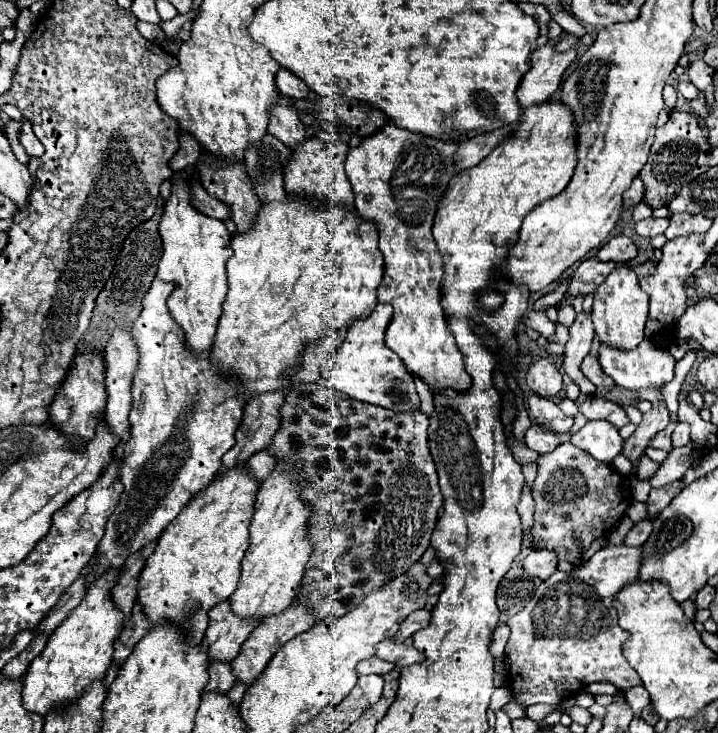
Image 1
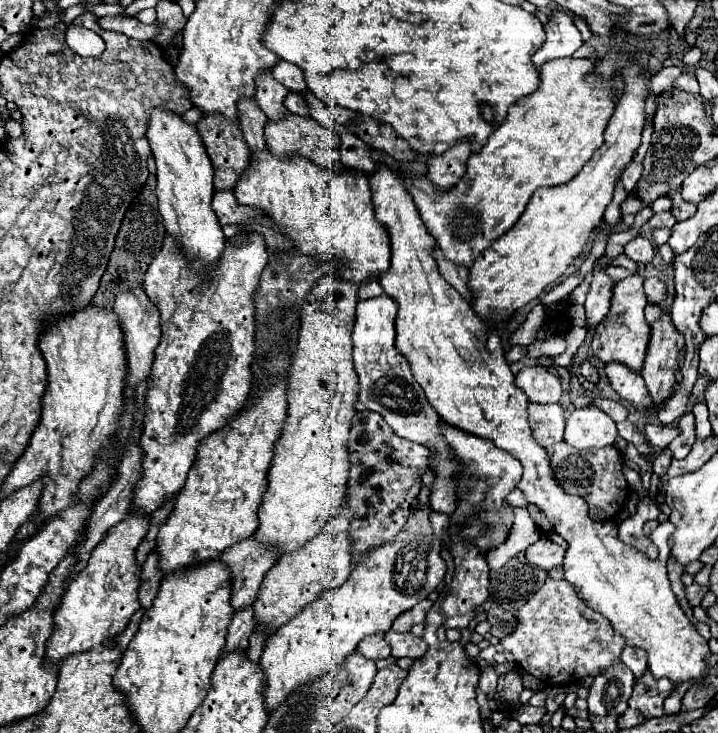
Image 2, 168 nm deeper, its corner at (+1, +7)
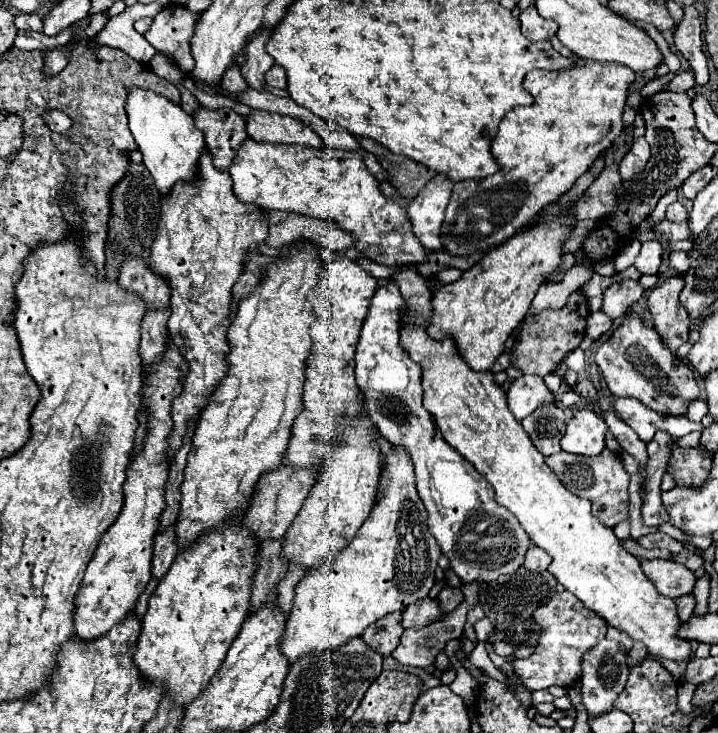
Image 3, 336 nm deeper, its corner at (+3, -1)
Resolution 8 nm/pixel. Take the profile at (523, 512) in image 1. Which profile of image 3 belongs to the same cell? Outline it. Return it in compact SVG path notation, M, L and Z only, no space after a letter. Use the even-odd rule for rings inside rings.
M462 585L462 593L464 593L462 605L456 611L448 613L444 619L422 629L406 629L398 649L392 651L392 657L402 665L414 667L432 665L436 655L446 647L446 643L462 635L466 613L478 599L478 585Z

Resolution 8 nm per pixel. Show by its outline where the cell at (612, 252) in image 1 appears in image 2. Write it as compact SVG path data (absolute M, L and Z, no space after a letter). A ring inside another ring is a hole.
M636 237L636 239L632 239L630 243L626 243L626 247L624 247L624 255L626 257L630 257L632 261L636 261L636 263L650 263L652 259L654 259L654 255L656 255L656 251L654 251L654 245L648 241L648 239L644 239L644 237Z

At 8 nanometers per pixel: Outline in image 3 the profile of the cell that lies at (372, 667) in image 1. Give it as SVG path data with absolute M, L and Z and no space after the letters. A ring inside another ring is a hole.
M402 611L398 613L390 613L388 617L382 617L380 621L376 621L374 625L368 625L368 629L364 631L364 641L368 645L372 645L372 649L378 649L380 655L388 657L400 643L402 637Z

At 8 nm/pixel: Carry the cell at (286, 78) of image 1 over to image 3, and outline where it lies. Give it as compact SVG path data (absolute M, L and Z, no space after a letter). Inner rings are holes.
M274 65L274 67L264 75L264 79L266 79L266 83L268 83L270 87L286 89L286 71L284 71L284 67L280 67L280 65Z

